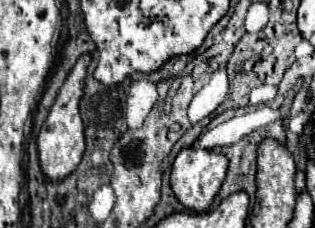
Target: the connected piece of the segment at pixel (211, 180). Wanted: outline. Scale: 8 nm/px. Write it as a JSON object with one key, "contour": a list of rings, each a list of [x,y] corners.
{"contour":[[[185,148],[177,154],[173,168],[171,168],[171,190],[177,196],[177,200],[193,210],[193,212],[205,212],[213,198],[217,196],[223,180],[225,180],[225,172],[227,172],[227,164],[229,160],[223,154],[217,154],[213,150],[205,150],[205,148]]]}

